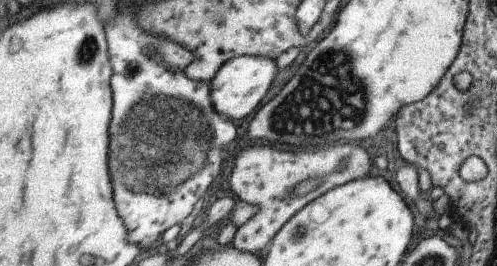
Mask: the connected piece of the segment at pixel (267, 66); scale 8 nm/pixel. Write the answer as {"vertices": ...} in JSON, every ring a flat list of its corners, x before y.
{"vertices":[[239,56,227,60,207,82,213,109,225,119,233,119,233,121,247,117,263,99,277,71,275,62,267,58]]}

